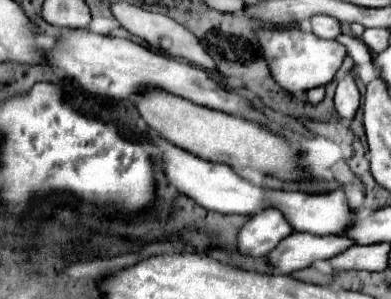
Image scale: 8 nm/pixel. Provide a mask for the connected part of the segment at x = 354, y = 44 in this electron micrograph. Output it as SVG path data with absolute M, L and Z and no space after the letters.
M341 34L339 36L339 42L347 48L347 52L349 52L349 56L353 58L353 62L359 66L359 64L371 64L371 58L373 58L373 54L371 54L371 50L369 50L369 46L359 38L355 38L355 36L345 36L345 34Z

